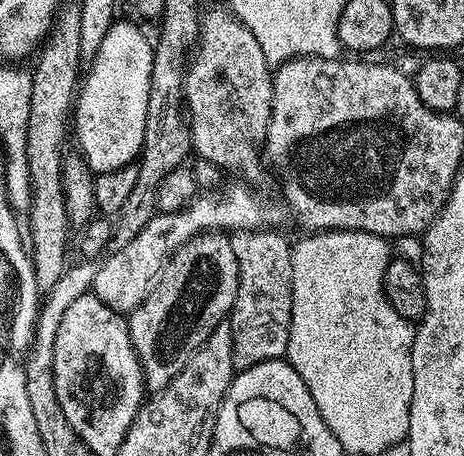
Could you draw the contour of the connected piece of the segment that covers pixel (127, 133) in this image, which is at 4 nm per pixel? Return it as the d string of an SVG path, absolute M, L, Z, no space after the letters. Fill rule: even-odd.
M113 22L102 39L98 53L90 61L74 99L74 139L79 154L88 162L88 168L96 175L122 169L128 163L136 163L146 137L146 105L150 105L150 77L152 76L153 44L132 23Z

